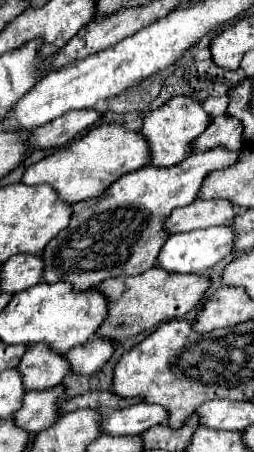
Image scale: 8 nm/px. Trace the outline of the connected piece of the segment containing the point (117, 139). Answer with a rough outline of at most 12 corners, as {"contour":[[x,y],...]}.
{"contour":[[92,127],[22,183],[48,183],[64,201],[100,197],[150,165],[140,131]]}

